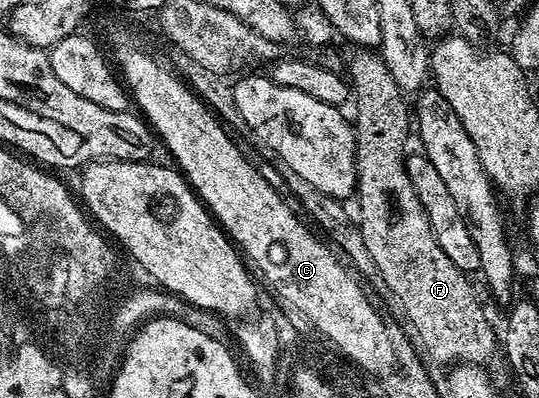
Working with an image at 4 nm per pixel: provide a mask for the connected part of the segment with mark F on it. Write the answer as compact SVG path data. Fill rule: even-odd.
M354 48L350 54L350 74L348 81L353 93L358 98L358 111L352 114L352 125L356 139L358 156L358 214L362 217L360 229L364 236L366 254L374 261L382 282L394 293L396 301L402 305L406 318L410 321L409 329L416 335L417 341L427 346L438 358L462 358L458 360L482 360L490 358L494 349L499 349L500 338L494 335L482 306L478 303L478 294L469 282L467 271L456 268L448 256L444 256L444 248L436 244L436 236L432 232L432 224L424 212L424 204L420 204L420 196L416 196L416 188L406 171L406 129L411 129L412 114L406 111L407 99L392 78L384 59L374 48Z

